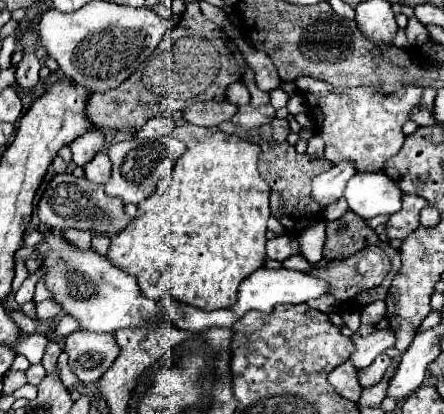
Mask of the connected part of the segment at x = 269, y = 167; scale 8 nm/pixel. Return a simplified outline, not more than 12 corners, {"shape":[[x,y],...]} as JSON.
{"shape":[[288,119],[254,131],[218,129],[260,145],[258,171],[270,185],[270,213],[300,235],[324,213],[312,179],[328,171],[286,141]]}

